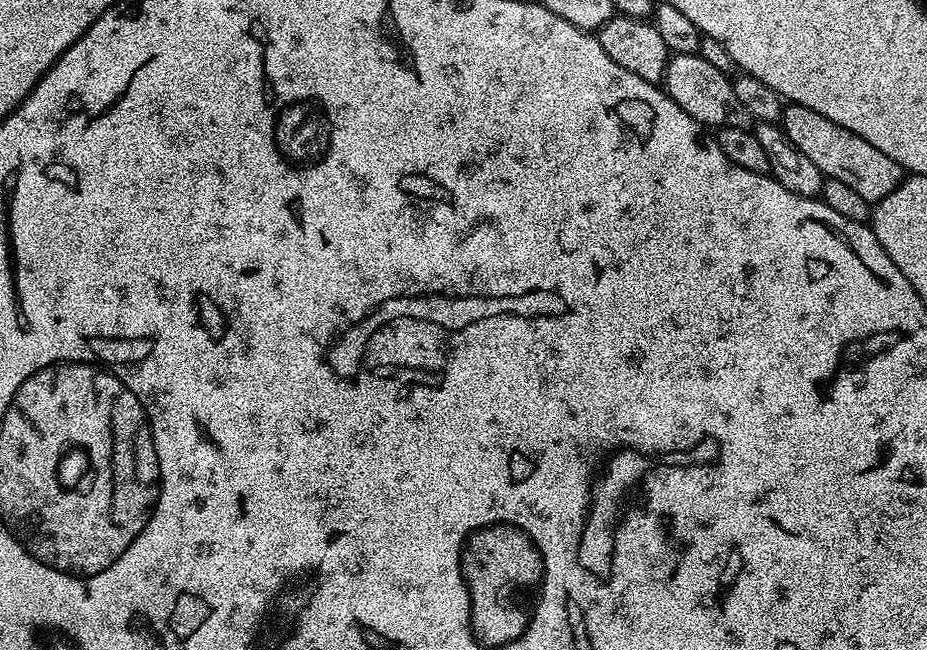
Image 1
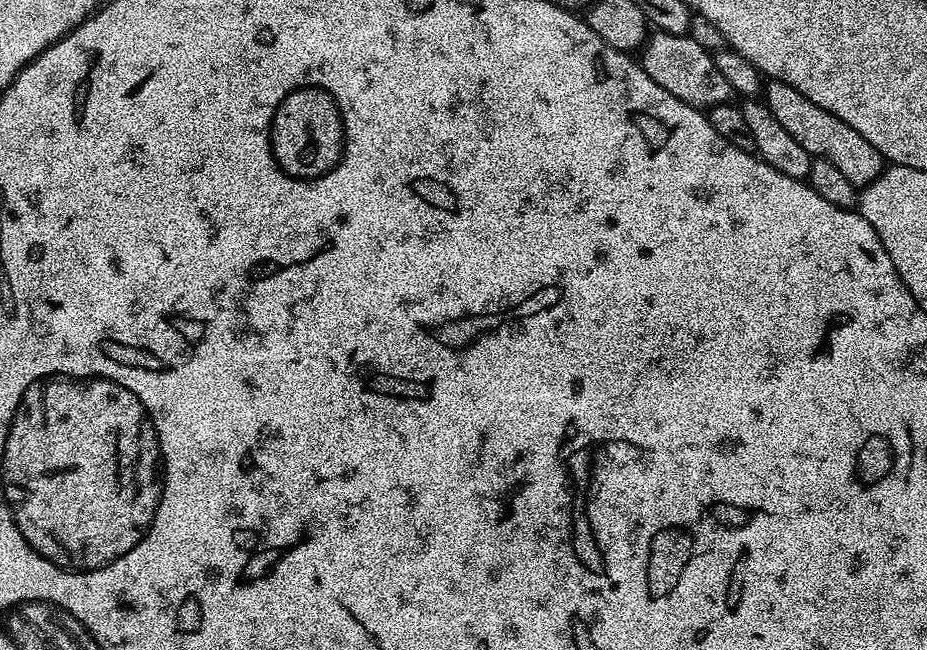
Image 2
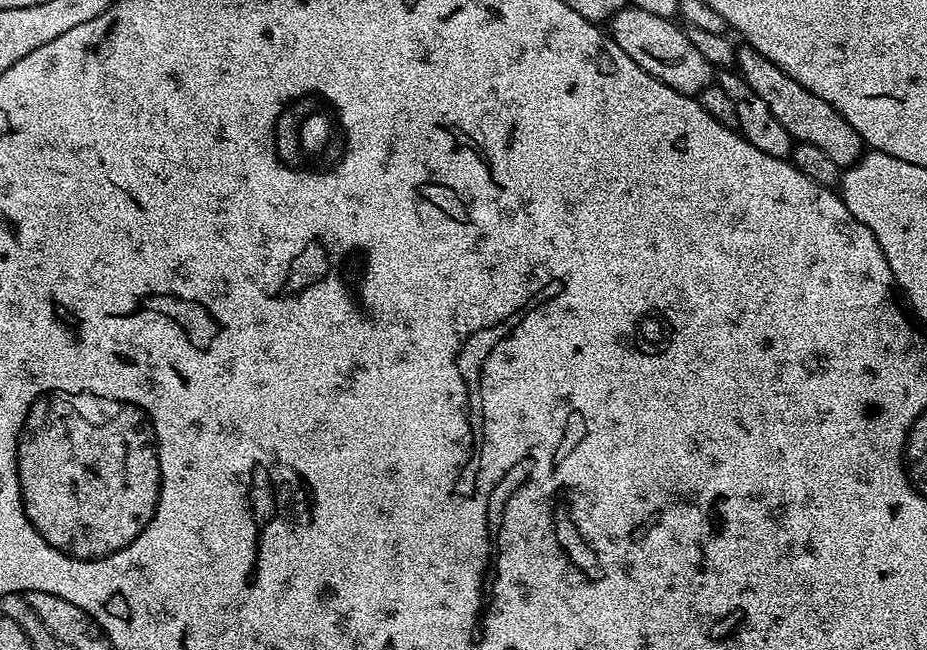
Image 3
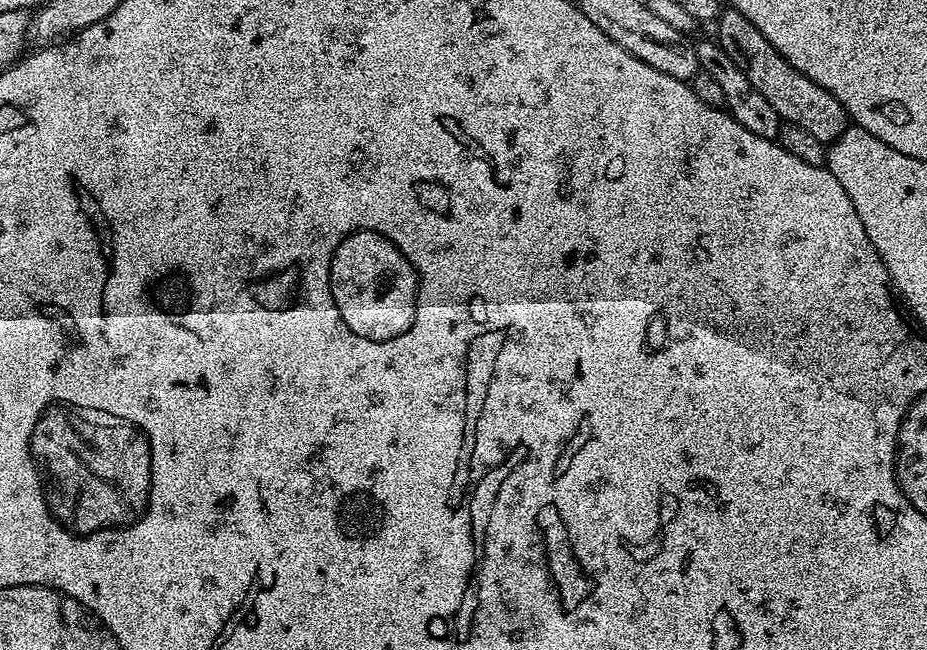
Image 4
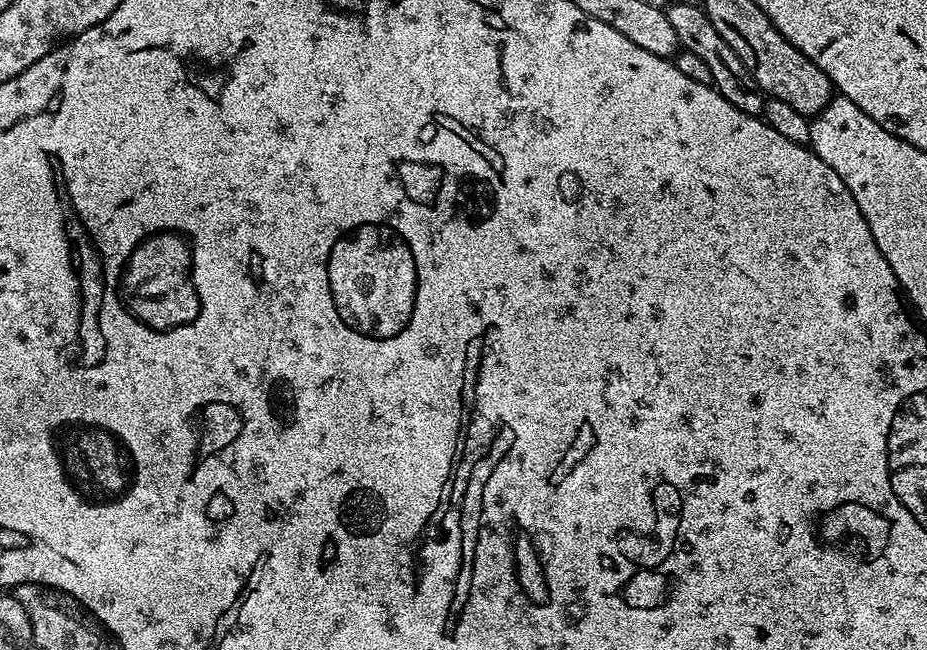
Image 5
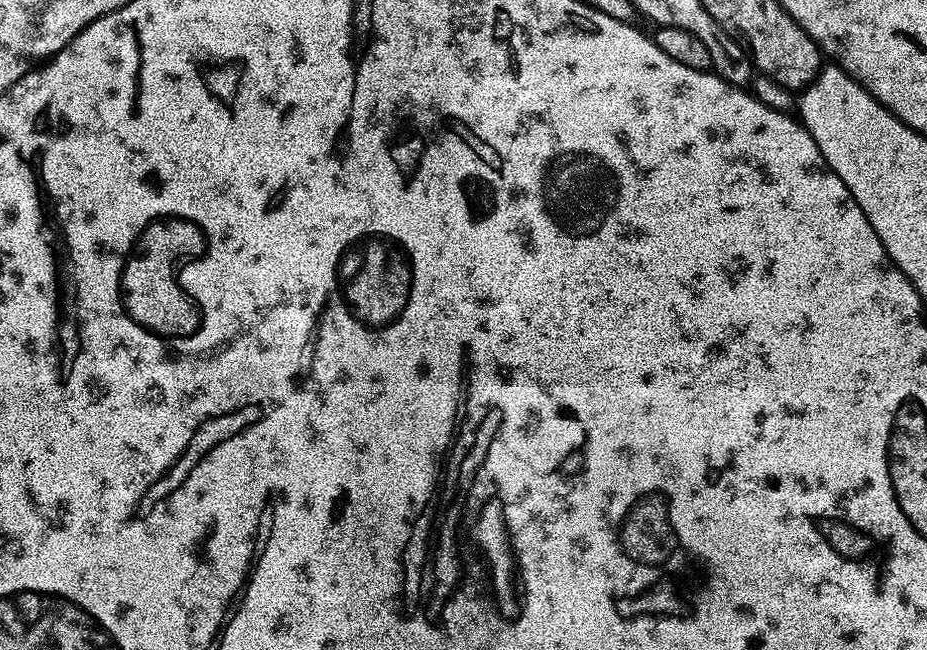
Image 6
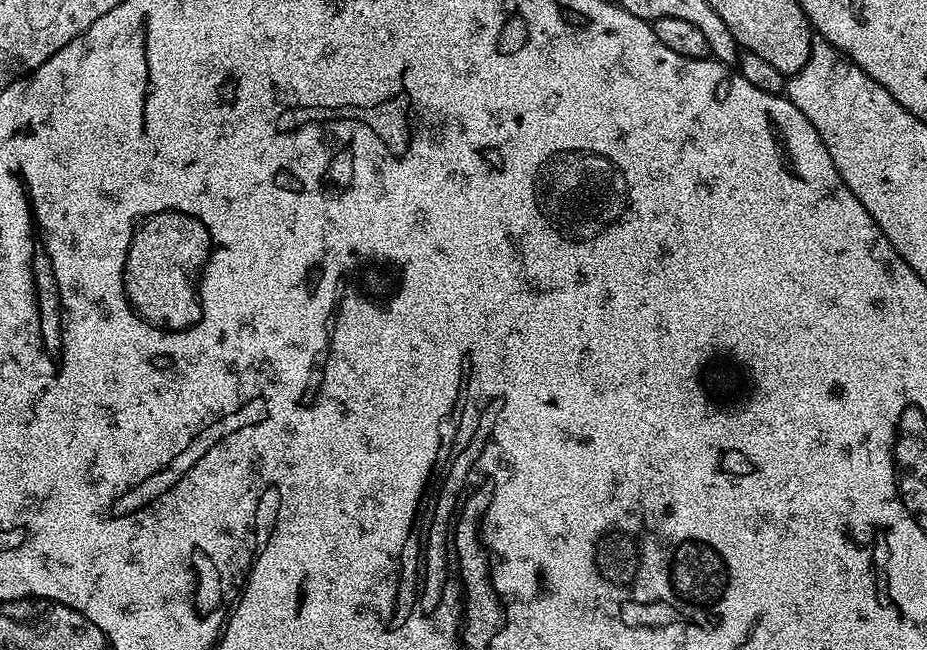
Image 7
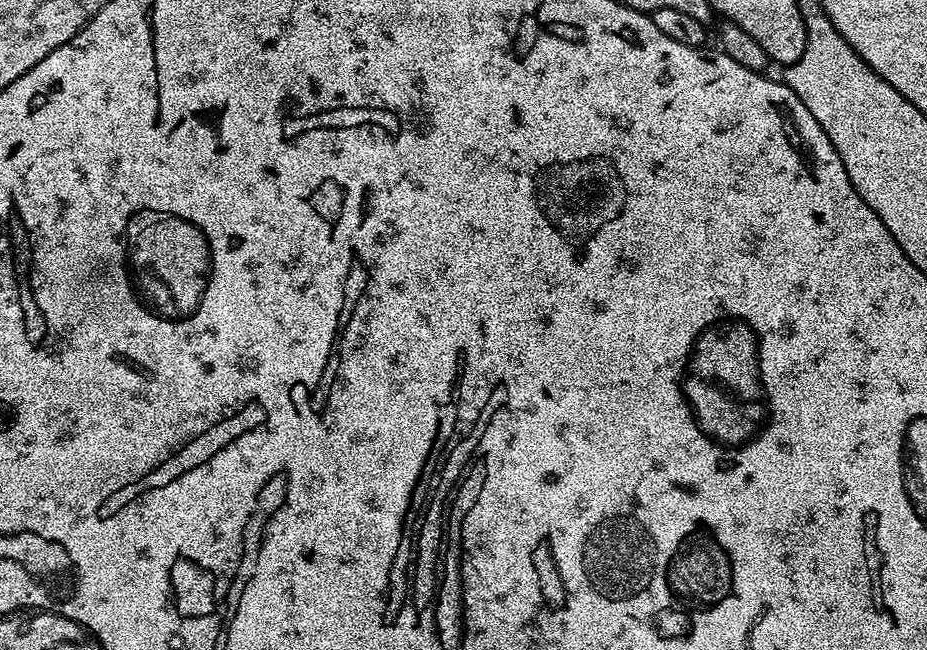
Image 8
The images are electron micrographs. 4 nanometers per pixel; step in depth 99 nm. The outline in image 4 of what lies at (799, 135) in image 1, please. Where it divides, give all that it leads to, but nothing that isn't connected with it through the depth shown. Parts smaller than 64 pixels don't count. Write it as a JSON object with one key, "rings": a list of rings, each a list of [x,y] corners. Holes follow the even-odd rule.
{"rings":[[[728,6],[720,13],[718,27],[718,43],[722,50],[726,50],[730,58],[734,58],[734,66],[738,66],[738,70],[742,70],[742,74],[746,74],[751,84],[766,97],[766,102],[770,102],[770,106],[778,110],[783,123],[802,126],[802,130],[814,134],[814,138],[818,138],[818,142],[826,146],[850,127],[848,112],[842,102],[838,102],[838,98],[834,98],[830,90],[818,86],[818,82],[794,70],[790,62],[786,62],[786,58],[782,58],[782,54],[778,54],[778,50],[774,50],[770,42],[766,42],[762,30],[758,30],[758,26],[750,22],[750,18]]]}

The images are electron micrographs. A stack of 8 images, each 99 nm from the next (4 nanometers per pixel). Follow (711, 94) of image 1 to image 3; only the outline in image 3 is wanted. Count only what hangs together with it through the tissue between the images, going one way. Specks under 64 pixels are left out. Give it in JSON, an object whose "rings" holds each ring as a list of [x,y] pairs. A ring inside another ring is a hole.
{"rings":[[[626,6],[621,12],[617,12],[616,15],[612,17],[610,21],[610,27],[612,27],[612,29],[610,29],[610,35],[613,42],[615,42],[639,68],[646,70],[646,74],[658,78],[666,86],[683,92],[686,96],[695,97],[700,89],[706,88],[709,84],[713,83],[714,67],[711,62],[702,56],[701,51],[690,42],[685,29],[681,27],[681,25],[676,25],[676,22],[675,19],[667,16],[650,14],[647,10],[638,10],[637,8]]]}

